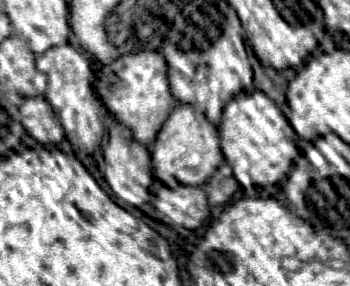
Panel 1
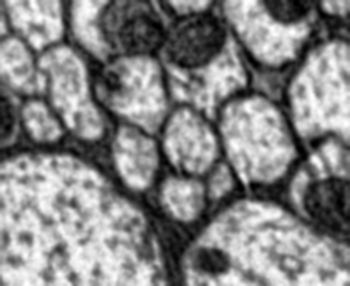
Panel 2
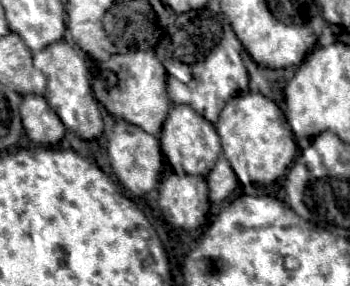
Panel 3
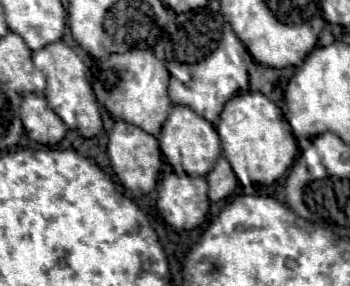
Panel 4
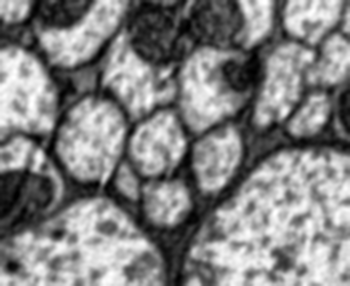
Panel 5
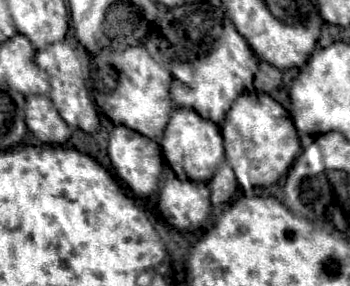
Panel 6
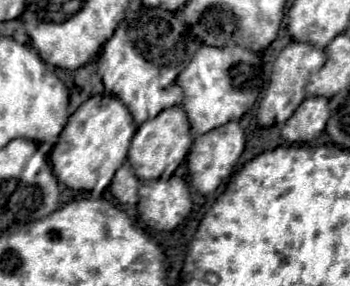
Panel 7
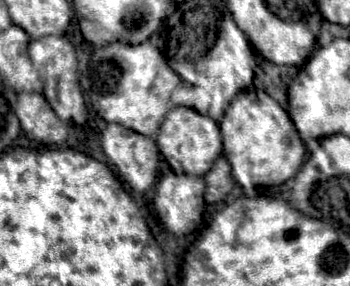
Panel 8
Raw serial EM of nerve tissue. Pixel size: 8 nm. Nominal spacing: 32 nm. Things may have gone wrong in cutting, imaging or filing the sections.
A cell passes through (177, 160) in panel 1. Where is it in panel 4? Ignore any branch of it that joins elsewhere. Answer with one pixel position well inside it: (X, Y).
(188, 142)

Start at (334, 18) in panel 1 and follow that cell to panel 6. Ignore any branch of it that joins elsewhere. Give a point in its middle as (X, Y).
(339, 4)

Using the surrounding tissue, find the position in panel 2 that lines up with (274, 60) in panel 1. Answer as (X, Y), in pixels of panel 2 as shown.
(271, 62)

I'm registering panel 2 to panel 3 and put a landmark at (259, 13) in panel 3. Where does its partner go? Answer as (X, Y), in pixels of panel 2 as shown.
(259, 12)

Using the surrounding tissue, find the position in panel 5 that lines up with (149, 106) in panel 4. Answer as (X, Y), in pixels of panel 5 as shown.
(197, 107)

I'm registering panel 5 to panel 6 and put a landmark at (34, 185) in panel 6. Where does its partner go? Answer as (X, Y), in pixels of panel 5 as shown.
(319, 186)

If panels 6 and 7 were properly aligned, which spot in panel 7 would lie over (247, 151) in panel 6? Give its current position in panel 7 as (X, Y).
(103, 155)

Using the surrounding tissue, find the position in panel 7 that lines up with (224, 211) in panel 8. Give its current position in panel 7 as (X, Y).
(118, 211)

